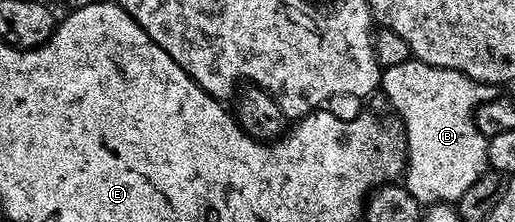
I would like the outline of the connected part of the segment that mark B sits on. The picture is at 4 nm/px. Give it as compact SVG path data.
M412 57L382 70L380 90L382 94L385 93L390 105L395 109L406 133L407 166L403 174L403 185L421 205L457 203L465 190L488 170L488 140L476 127L475 110L485 100L496 98L498 88L494 84L473 81L459 70L431 66Z

